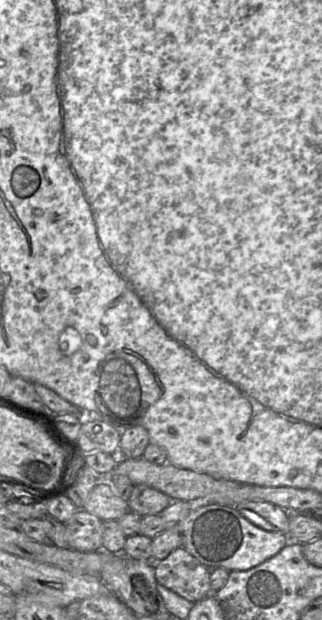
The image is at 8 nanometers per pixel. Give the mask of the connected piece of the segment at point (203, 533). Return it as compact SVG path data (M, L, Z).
M197 502L184 522L182 546L209 569L249 570L275 556L287 545L281 532L266 531L245 518L235 506Z

